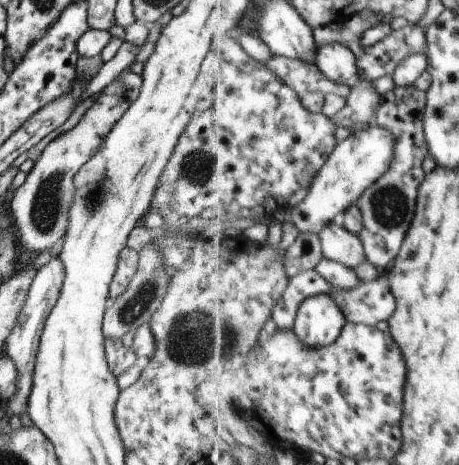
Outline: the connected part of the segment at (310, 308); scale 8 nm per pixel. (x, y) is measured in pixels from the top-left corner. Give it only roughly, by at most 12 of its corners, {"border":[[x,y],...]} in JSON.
{"border":[[331,295],[306,300],[294,333],[334,345],[349,321]]}

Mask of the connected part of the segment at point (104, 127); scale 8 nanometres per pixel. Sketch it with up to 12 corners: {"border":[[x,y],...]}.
{"border":[[131,70],[37,158],[11,202],[25,259],[65,236],[74,176],[138,99]]}

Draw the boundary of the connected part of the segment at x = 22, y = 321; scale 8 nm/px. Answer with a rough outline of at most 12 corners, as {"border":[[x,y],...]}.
{"border":[[60,258],[37,270],[4,347],[19,371],[11,417],[25,412],[39,341],[58,301]]}

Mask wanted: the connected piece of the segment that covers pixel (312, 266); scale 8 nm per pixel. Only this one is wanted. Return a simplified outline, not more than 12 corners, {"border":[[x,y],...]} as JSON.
{"border":[[300,233],[287,251],[286,269],[296,277],[325,260],[318,233]]}

